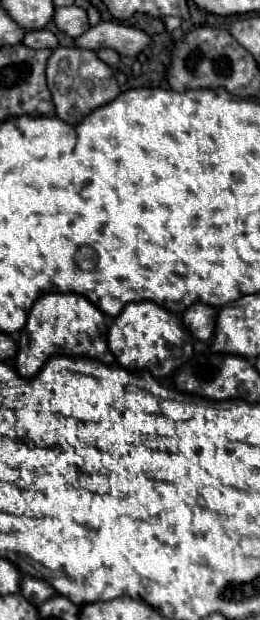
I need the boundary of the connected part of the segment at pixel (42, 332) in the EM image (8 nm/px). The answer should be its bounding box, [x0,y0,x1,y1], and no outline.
[17,292,115,378]

